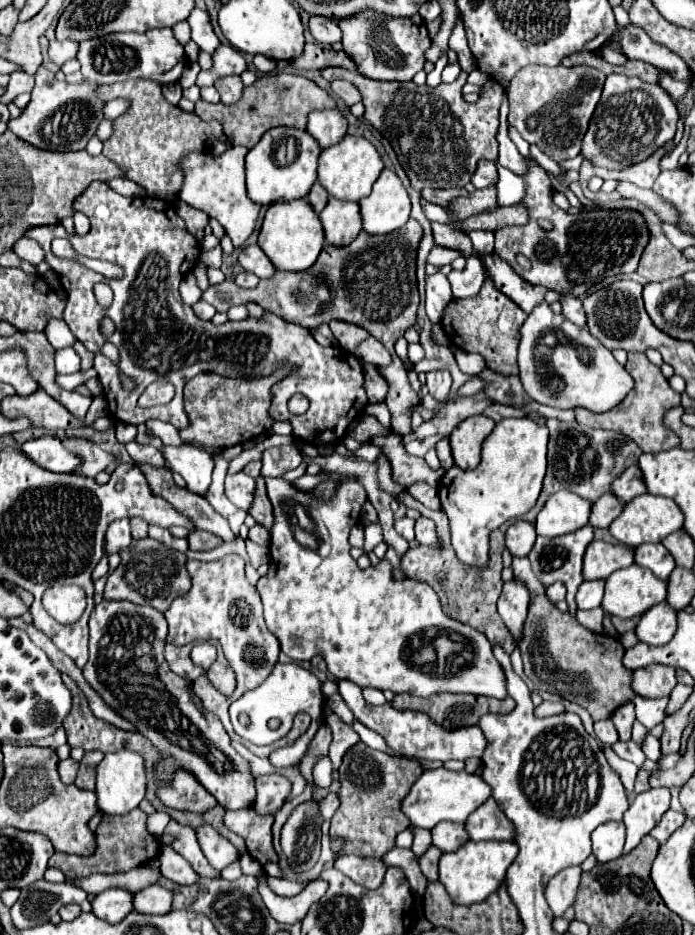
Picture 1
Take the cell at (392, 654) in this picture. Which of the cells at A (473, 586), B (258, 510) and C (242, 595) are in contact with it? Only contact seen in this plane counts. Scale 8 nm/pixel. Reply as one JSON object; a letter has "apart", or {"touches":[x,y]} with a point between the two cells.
{"A":{"touches":[447,614]},"B":{"touches":[271,504]},"C":{"touches":[264,618]}}

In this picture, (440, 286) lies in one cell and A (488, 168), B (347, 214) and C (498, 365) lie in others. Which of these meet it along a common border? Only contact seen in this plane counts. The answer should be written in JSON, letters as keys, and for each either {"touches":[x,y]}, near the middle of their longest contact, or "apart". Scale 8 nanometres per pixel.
{"A":"apart","B":"apart","C":{"touches":[443,310]}}

